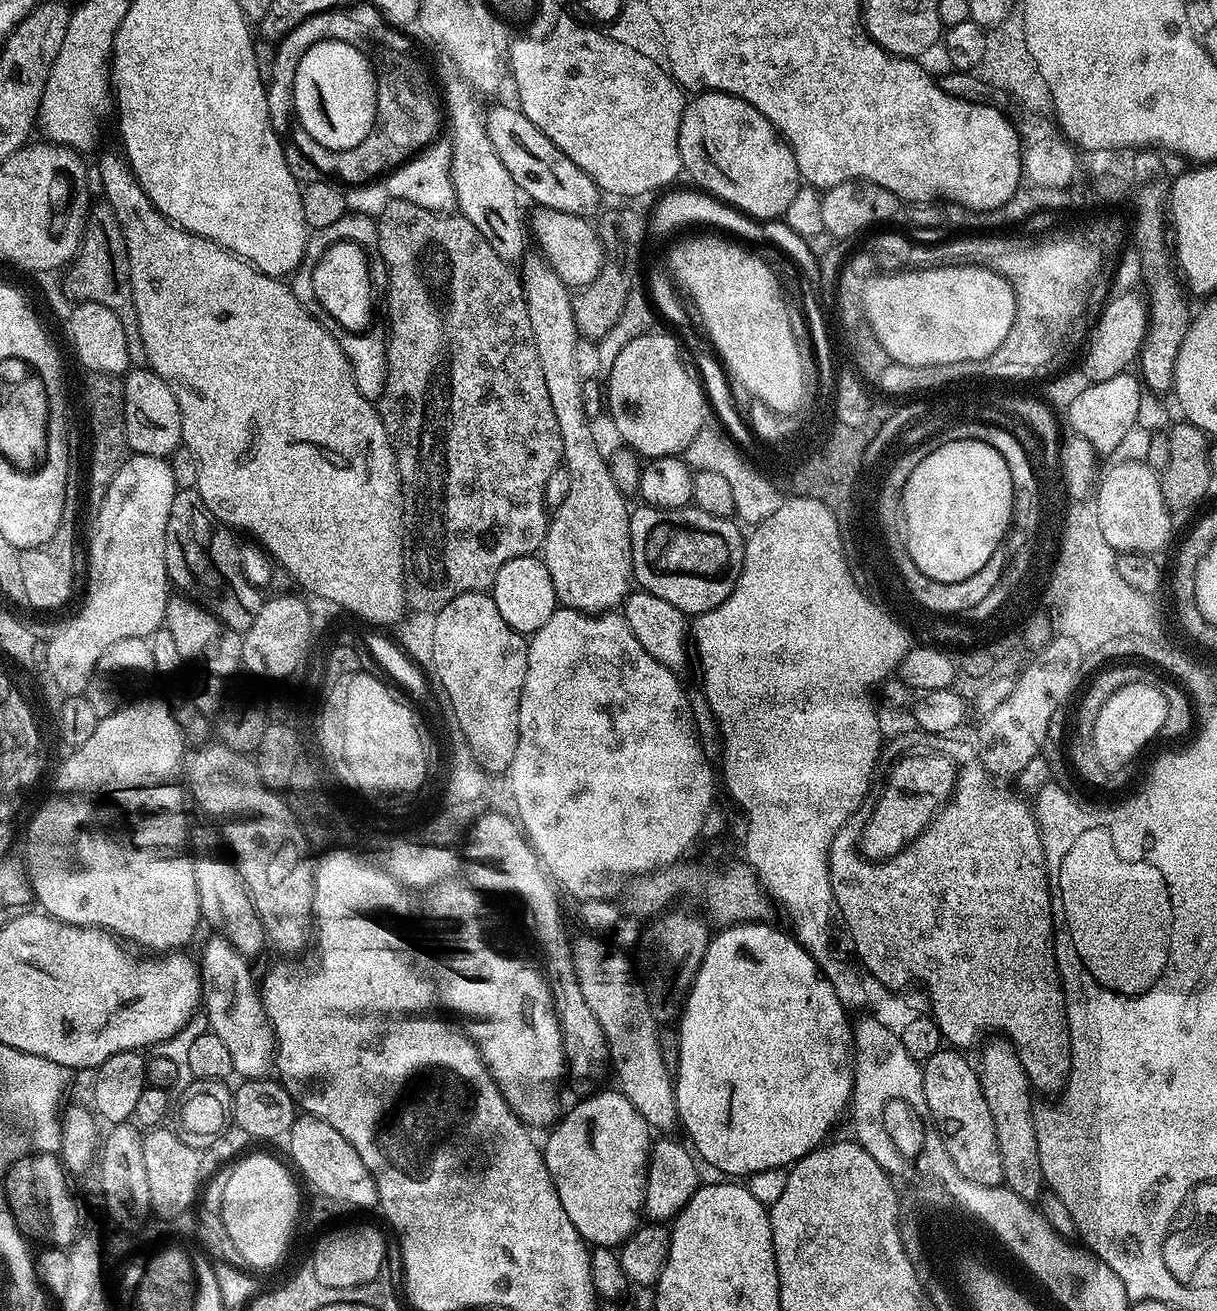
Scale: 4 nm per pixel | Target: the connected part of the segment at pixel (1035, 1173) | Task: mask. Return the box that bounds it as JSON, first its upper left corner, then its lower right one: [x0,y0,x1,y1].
[978,1041,1046,1202]

